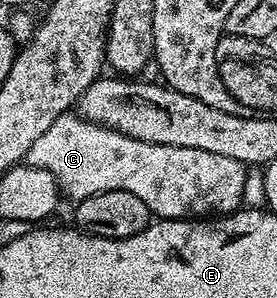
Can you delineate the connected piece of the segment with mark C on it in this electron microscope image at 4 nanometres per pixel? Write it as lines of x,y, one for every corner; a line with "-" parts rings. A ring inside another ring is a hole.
68,112
58,116
51,128
39,136
31,145
24,161
38,166
51,176
55,176
58,191
72,200
95,196
99,192
135,192
143,204
147,204
150,215
158,219
188,219
198,210
201,216
224,216
234,213
243,206
245,196
245,176
247,167
231,156
217,156
215,152
203,152
203,148
181,148
171,144
153,144
147,140
137,140
110,126
101,126
98,122
89,122
80,113

